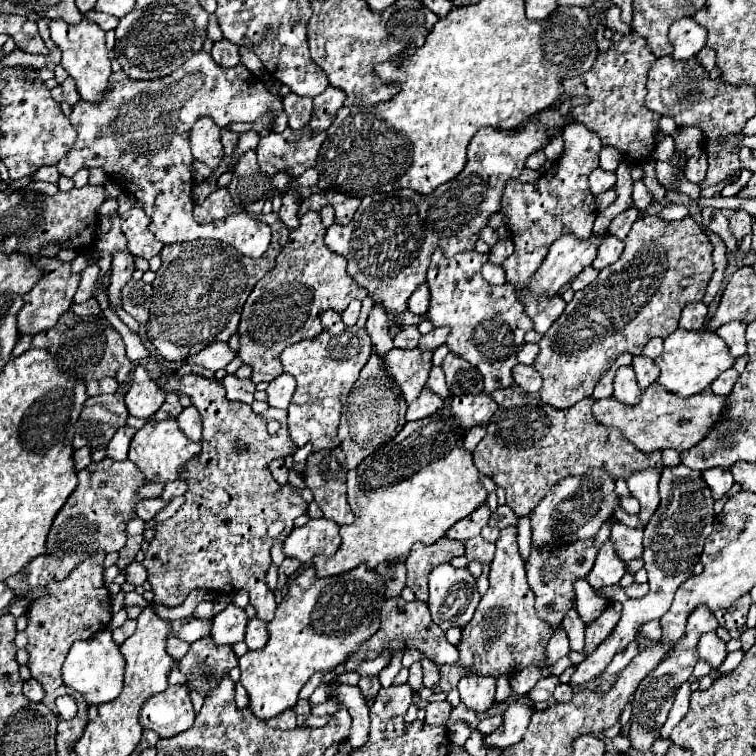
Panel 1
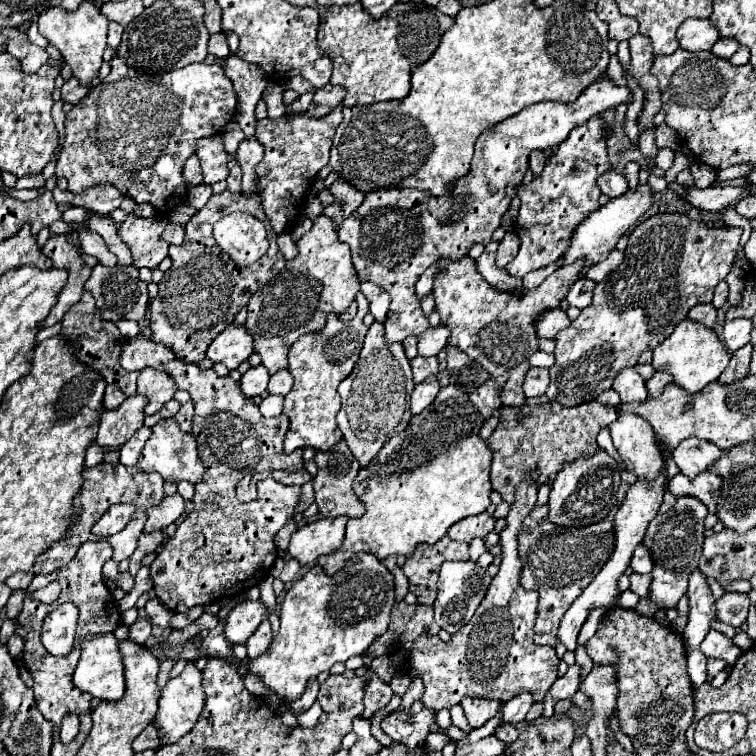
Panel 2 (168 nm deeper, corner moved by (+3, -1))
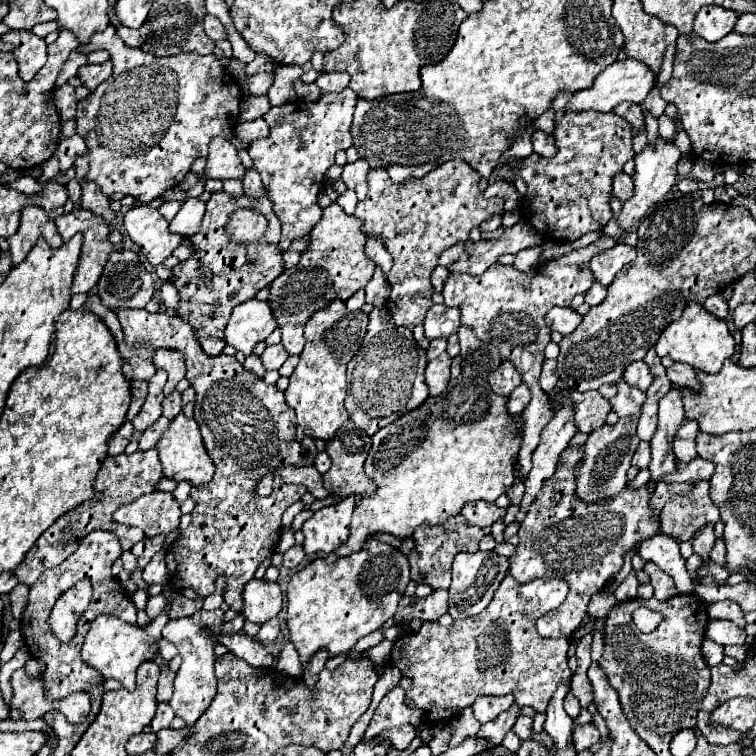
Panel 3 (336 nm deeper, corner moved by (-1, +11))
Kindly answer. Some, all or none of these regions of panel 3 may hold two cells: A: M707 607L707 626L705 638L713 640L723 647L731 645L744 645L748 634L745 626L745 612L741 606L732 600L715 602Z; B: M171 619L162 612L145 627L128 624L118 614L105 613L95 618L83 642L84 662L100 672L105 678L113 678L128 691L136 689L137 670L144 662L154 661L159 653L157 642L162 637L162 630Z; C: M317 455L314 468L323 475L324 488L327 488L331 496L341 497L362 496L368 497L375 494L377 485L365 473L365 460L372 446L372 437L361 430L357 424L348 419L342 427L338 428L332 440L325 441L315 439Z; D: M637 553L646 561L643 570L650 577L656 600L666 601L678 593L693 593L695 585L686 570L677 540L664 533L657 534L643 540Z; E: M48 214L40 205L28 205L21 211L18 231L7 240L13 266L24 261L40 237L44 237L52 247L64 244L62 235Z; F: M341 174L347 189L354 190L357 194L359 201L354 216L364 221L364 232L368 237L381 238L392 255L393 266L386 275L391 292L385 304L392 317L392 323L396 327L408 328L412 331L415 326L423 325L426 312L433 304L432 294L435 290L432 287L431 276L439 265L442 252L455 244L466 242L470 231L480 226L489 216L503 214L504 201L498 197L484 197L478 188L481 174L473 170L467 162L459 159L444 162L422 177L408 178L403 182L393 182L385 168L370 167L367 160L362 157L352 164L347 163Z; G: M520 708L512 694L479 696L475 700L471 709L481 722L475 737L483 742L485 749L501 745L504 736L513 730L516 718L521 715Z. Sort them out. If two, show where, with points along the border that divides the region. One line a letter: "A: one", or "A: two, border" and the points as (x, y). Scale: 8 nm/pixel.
A: two, border (709, 619), (724, 618), (744, 628)
B: one
C: two, border (326, 441), (325, 452), (331, 464), (323, 475)
D: two, border (646, 561), (653, 561), (665, 571), (671, 577), (679, 592)
E: one
F: two, border (370, 167), (366, 172), (367, 191), (359, 201)
G: two, border (514, 702), (509, 710), (481, 724)

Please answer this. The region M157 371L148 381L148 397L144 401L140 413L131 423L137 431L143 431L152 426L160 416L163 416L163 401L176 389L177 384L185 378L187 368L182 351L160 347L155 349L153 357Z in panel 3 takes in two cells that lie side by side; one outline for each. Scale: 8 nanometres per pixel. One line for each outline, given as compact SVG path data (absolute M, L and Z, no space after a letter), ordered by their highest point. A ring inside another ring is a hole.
M160 347L155 349L153 361L157 369L163 369L168 373L163 393L165 396L169 396L174 392L180 380L186 376L184 354L182 351L172 350L172 348Z
M157 369L155 376L148 381L148 397L144 401L140 413L131 423L137 431L143 431L152 426L160 416L163 416L163 401L165 394L163 393L164 386L167 382L168 373L163 369Z

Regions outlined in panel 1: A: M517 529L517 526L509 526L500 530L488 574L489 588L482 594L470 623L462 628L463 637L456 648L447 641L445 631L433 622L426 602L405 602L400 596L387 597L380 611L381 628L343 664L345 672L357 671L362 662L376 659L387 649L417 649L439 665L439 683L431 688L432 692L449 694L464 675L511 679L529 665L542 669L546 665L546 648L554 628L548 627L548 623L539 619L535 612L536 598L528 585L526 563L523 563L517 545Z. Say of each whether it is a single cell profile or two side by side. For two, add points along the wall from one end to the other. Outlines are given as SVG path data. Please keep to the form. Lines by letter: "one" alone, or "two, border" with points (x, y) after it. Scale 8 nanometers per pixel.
A: two, border (456, 648), (457, 660), (452, 665), (439, 665)

